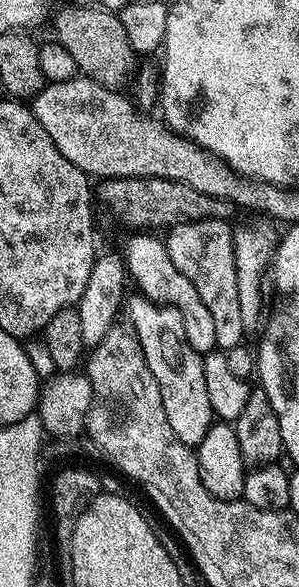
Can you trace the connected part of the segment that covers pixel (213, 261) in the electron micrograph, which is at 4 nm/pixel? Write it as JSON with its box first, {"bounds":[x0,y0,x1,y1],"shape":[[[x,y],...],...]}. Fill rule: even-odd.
{"bounds":[164,218,248,352],"shape":[[[200,218],[191,222],[179,222],[169,227],[164,241],[168,248],[168,256],[172,256],[172,264],[192,280],[192,288],[196,288],[196,293],[200,300],[204,300],[204,308],[212,316],[212,324],[216,328],[216,347],[225,352],[243,345],[244,336],[248,331],[244,324],[244,319],[240,317],[240,292],[236,292],[236,260],[234,259],[234,231],[229,221],[220,218]]]}

